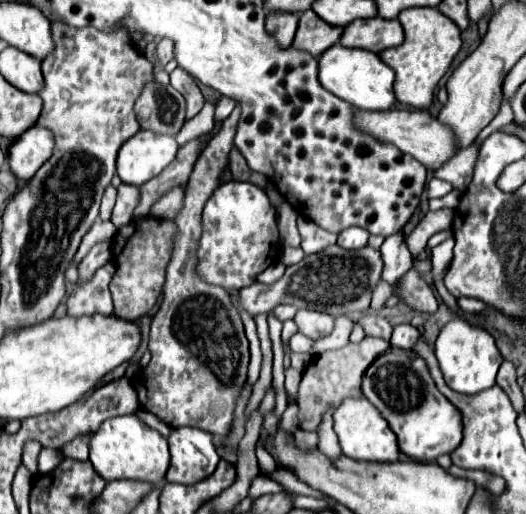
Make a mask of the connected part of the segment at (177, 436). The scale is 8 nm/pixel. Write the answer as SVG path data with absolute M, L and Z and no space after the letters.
M173 428L169 434L171 466L167 482L197 484L211 476L221 456L213 446L213 436L199 428Z

